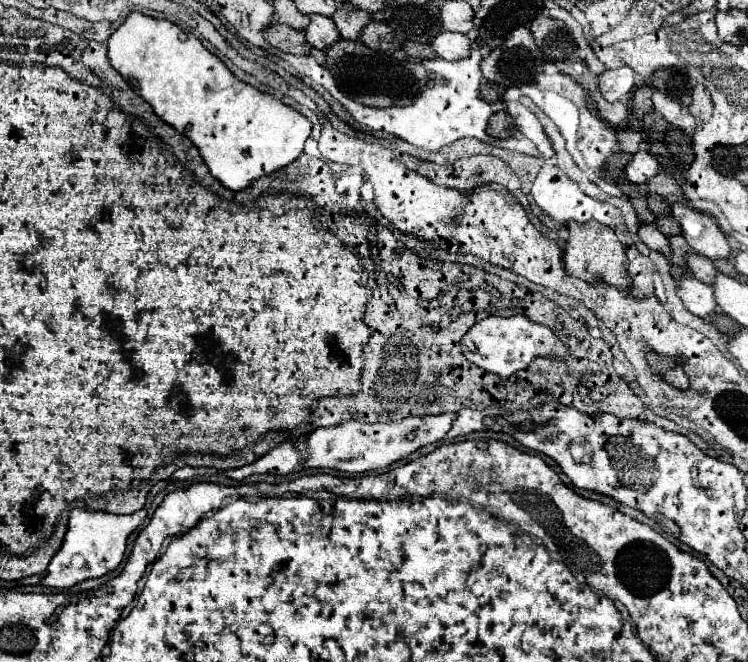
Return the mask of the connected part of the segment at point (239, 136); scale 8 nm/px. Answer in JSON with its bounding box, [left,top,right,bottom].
[107,12,311,190]

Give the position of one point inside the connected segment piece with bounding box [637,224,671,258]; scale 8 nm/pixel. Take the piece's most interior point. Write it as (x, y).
(648, 233)

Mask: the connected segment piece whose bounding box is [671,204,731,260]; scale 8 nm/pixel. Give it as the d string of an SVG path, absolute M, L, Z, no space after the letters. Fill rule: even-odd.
M673 204L671 214L679 222L683 238L695 252L699 252L711 260L729 256L729 252L731 252L729 244L713 216L701 214L699 210L693 210L683 204Z

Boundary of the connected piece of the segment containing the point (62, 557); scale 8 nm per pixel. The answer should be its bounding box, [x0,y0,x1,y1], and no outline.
[43,508,147,588]

